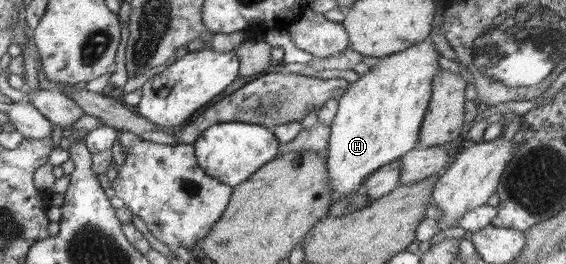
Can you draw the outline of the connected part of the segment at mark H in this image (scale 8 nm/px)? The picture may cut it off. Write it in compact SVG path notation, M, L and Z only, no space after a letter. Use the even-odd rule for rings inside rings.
M425 39L405 51L381 57L381 60L356 82L348 84L344 94L338 98L339 109L330 125L330 138L326 148L327 171L329 171L330 188L333 191L332 201L341 196L359 194L360 187L373 171L383 165L397 161L401 155L418 148L419 128L432 96L434 77L440 72L439 57L442 56L430 39Z

